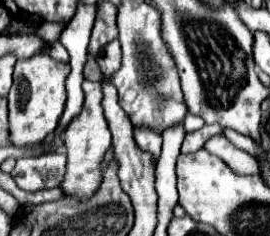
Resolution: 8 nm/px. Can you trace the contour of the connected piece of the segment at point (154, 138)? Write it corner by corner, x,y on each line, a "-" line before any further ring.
135,127
135,141
143,151
149,151
153,155
153,163
157,165
161,155
161,135
151,129
137,129

